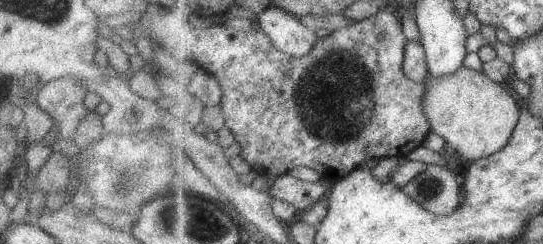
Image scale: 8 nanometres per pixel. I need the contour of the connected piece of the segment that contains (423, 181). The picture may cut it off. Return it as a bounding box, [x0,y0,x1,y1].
[405,165,464,215]

